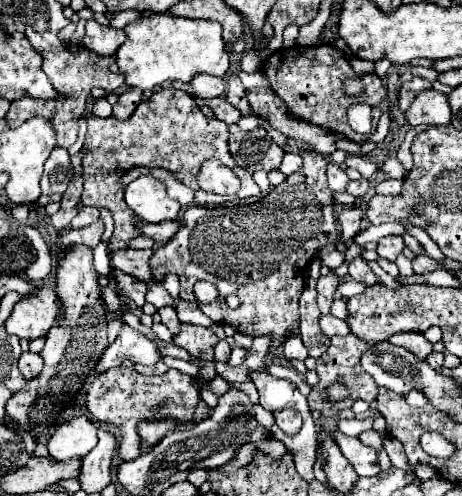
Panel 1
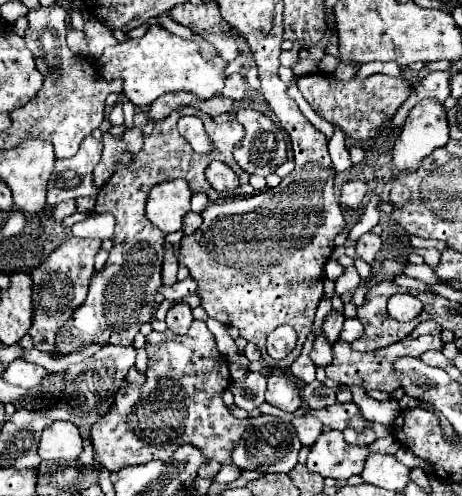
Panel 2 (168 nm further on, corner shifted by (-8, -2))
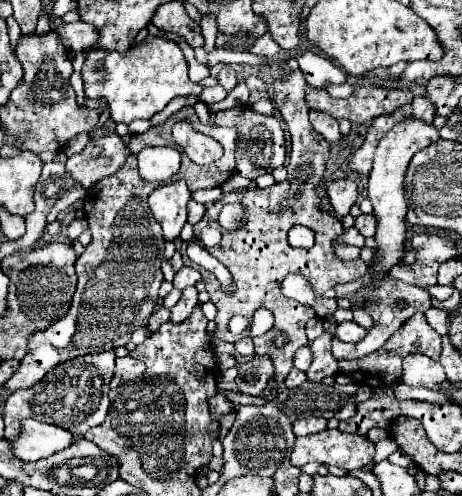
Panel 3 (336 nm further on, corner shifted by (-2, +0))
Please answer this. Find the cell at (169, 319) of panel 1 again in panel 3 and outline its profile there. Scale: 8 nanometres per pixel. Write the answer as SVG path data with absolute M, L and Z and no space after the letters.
M186 288L182 292L182 298L178 300L178 304L170 310L170 320L172 322L184 322L192 314L196 304L198 304L198 292L196 292L196 288Z

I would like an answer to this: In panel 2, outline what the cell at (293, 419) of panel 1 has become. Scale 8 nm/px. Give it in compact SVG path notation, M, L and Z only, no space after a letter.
M302 416L302 418L294 418L292 420L294 428L296 428L296 434L300 438L300 442L304 446L312 446L316 442L316 438L322 434L324 430L324 424L320 424L318 418L312 418L312 416Z

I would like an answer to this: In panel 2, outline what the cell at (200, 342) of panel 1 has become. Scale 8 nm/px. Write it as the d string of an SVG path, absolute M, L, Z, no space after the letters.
M194 320L184 336L178 336L172 330L150 332L146 336L146 354L146 382L136 388L120 388L116 392L112 410L108 410L92 426L90 438L94 444L94 462L98 466L104 466L108 472L118 472L126 466L138 466L150 460L170 462L172 452L184 444L196 446L204 452L206 458L216 458L220 464L232 462L232 444L240 440L240 436L248 428L248 420L234 418L222 402L222 392L230 386L230 372L228 362L216 348L214 334L200 320Z

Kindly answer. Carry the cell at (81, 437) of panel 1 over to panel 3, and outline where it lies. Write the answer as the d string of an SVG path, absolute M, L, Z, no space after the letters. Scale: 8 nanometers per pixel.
M28 418L22 422L22 434L16 438L12 450L20 460L36 462L72 444L72 434L56 424Z

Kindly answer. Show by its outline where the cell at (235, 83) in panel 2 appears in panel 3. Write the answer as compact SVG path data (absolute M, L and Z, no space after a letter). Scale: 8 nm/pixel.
M224 66L218 74L218 82L224 86L224 90L232 90L236 84L238 84L238 78L236 78L236 72L232 70L232 66Z

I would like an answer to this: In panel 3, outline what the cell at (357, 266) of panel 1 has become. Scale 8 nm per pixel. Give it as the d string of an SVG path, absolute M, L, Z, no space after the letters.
M362 214L362 216L358 216L356 218L356 230L364 236L364 238L368 238L368 236L374 236L374 230L376 230L376 218L374 216L370 216L370 214Z

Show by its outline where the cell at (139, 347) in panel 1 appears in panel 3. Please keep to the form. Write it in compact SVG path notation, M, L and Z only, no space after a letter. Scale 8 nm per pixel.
M98 352L86 354L72 360L58 364L50 370L38 384L16 390L8 396L4 404L4 440L14 442L14 438L22 432L22 420L36 418L36 420L68 420L68 430L72 434L86 434L92 426L102 424L108 416L110 400L110 380L114 376L116 354L114 352Z

